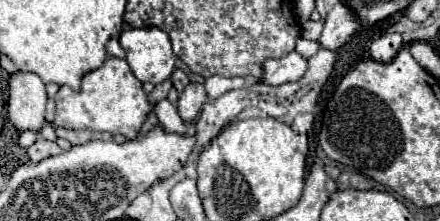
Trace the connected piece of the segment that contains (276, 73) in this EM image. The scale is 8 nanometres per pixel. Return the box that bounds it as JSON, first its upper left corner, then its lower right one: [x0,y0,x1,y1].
[262,51,308,85]

